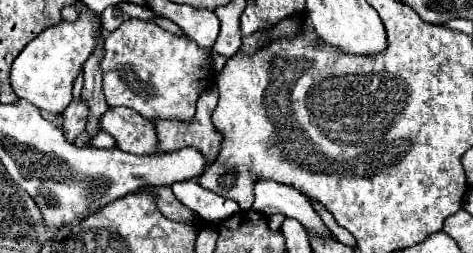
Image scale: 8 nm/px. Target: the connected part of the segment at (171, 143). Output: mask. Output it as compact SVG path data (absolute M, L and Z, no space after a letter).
M212 87L198 99L194 121L190 123L154 121L158 139L160 139L160 149L176 151L184 147L196 147L210 165L216 159L220 149L220 133L212 127L212 121L210 121L216 101L218 101L218 91L216 87Z

